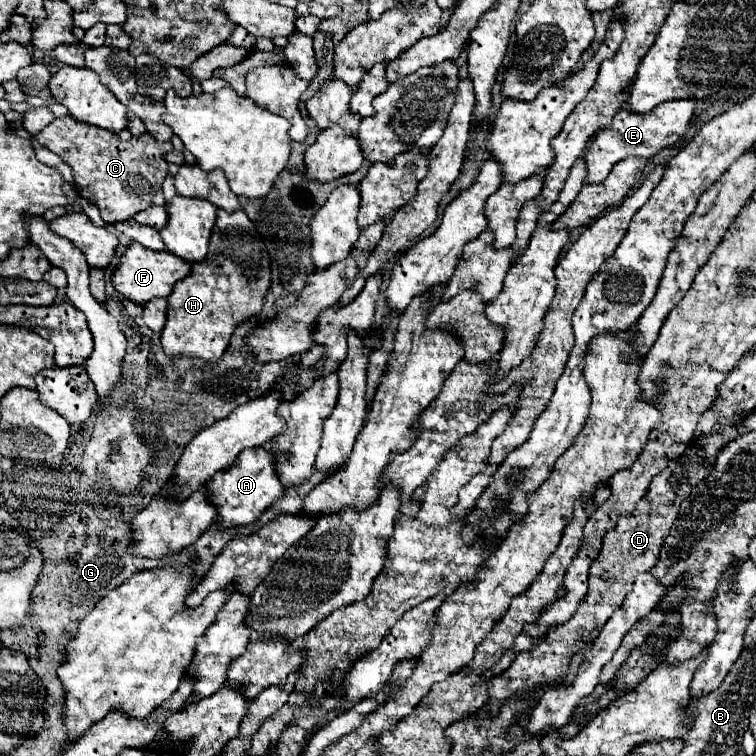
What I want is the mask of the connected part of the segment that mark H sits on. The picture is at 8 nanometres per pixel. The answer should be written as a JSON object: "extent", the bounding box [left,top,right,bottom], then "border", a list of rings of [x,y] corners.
{"extent":[162,210,270,362],"border":[[[218,210],[216,216],[218,218],[210,236],[208,256],[202,262],[192,262],[192,272],[188,274],[188,278],[180,280],[172,296],[168,296],[168,322],[162,330],[162,348],[168,356],[182,354],[202,358],[208,362],[220,360],[220,356],[228,348],[230,336],[236,330],[236,326],[262,310],[264,296],[270,288],[270,260],[266,246],[262,244],[262,238],[258,236],[254,224],[242,210],[236,210],[232,214]]]}

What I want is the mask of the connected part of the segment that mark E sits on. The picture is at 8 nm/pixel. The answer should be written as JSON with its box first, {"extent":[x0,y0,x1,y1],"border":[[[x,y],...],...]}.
{"extent":[584,100,694,184],"border":[[[694,100],[664,102],[664,104],[658,104],[656,108],[652,108],[652,112],[648,112],[648,114],[634,114],[626,108],[620,110],[614,116],[612,124],[592,138],[592,142],[584,154],[586,168],[588,168],[586,184],[602,182],[608,176],[608,172],[612,170],[612,166],[626,156],[636,156],[636,158],[648,160],[654,154],[658,154],[662,148],[676,144],[678,138],[684,134],[692,112],[694,112]]]}

